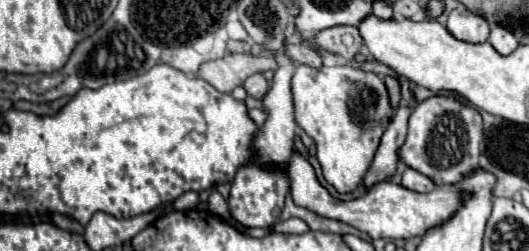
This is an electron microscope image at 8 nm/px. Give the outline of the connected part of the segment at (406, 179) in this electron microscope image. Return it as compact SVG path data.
M406 169L406 171L402 173L402 185L404 185L406 189L418 191L418 193L428 193L428 191L432 191L432 189L436 187L426 175L422 175L422 173L414 171L414 169Z

